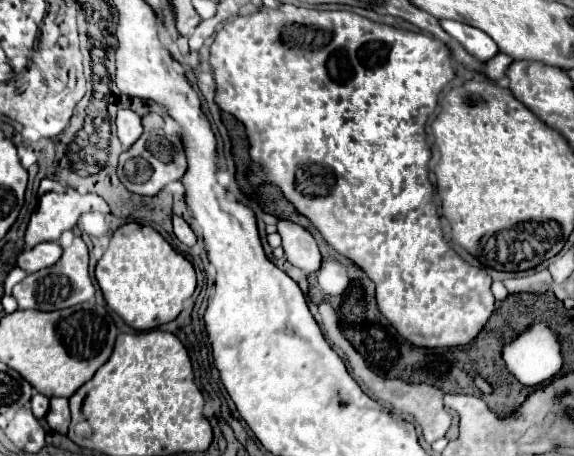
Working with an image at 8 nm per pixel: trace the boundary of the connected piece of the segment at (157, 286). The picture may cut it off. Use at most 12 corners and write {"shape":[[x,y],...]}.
{"shape":[[124,223],[96,265],[106,303],[134,329],[174,321],[192,263]]}

